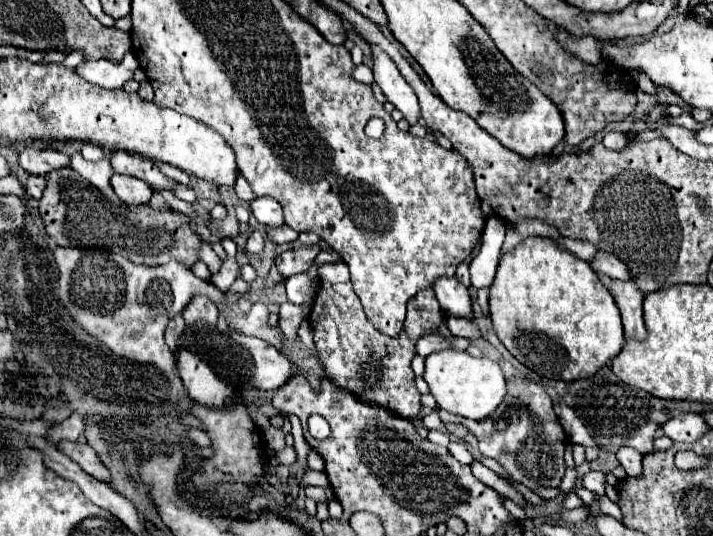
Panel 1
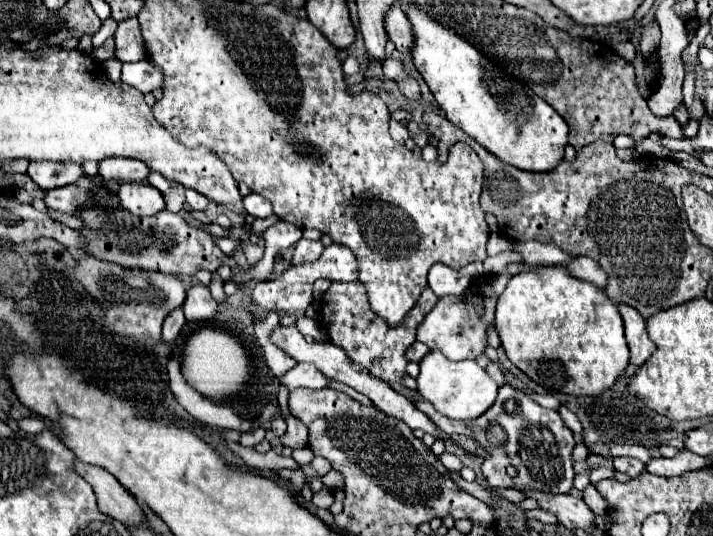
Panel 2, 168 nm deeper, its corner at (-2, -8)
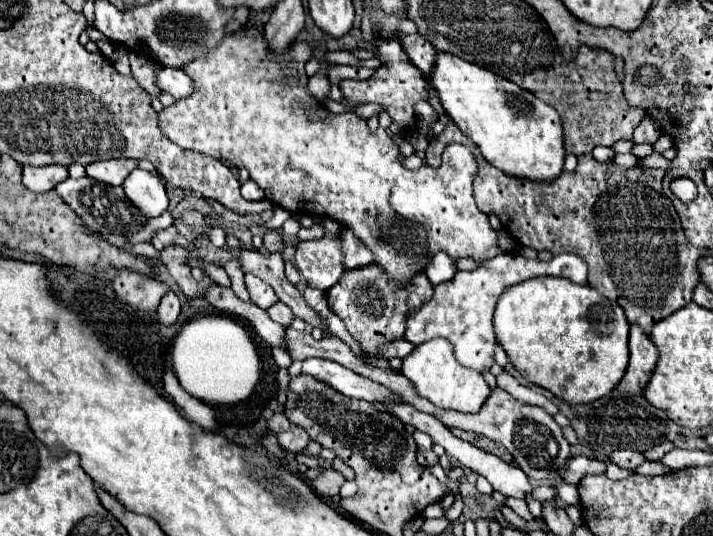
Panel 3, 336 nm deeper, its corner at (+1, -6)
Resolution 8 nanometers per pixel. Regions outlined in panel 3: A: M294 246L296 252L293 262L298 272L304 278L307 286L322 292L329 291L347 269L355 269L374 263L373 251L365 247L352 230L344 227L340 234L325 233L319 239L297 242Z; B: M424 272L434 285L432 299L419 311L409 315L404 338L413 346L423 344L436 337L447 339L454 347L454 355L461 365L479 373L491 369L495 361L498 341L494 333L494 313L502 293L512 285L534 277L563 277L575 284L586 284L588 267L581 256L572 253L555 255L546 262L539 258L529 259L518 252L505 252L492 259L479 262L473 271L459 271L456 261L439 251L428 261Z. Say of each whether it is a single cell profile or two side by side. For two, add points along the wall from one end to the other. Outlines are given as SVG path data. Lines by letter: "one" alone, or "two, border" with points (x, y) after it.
A: two, border (340, 234), (343, 263), (346, 269)
B: two, border (458, 270), (451, 278), (434, 286)

